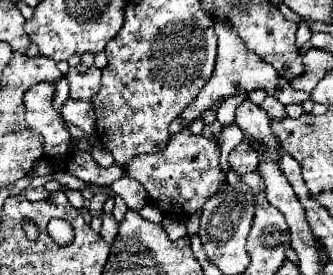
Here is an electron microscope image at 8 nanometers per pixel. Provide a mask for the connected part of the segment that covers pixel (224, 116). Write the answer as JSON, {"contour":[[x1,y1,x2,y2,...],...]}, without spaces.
{"contour":[[242,92,242,94,238,94,238,96,230,96,230,98,224,98,224,102,216,108,218,110,218,122,222,124,222,126,228,126,228,124,232,124,234,122,234,110,236,110,236,106,242,102,246,98,246,92]]}

